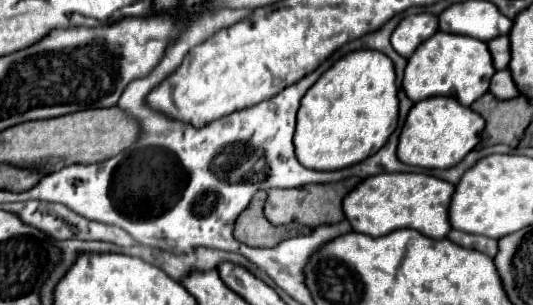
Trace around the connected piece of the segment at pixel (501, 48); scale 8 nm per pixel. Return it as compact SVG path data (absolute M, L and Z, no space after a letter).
M502 37L502 39L492 39L492 43L488 43L488 49L492 51L492 59L494 59L494 67L498 71L508 69L508 61L510 57L510 39Z

